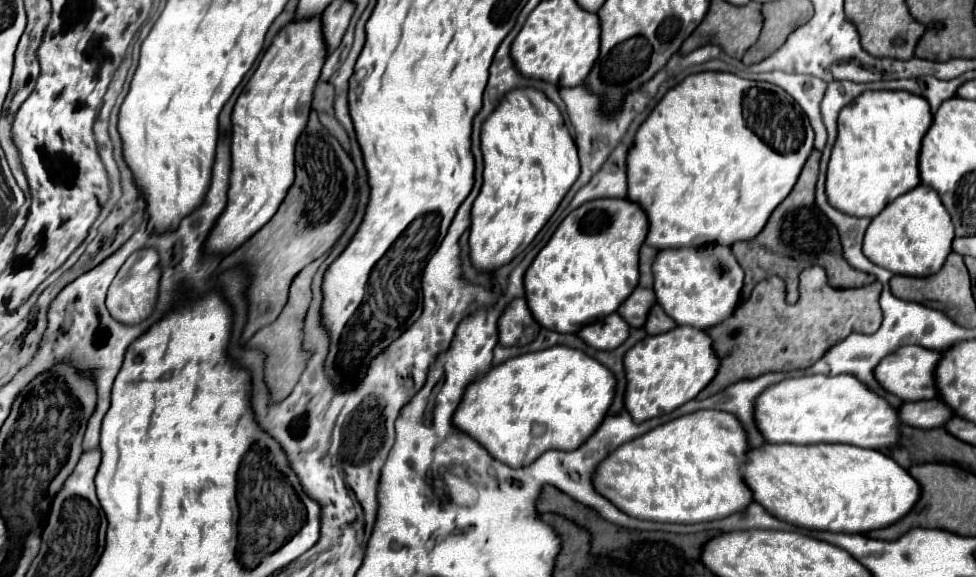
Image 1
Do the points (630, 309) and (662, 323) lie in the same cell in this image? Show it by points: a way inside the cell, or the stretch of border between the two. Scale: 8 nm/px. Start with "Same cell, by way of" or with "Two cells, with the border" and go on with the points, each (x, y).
Two cells, with the border (644, 327), (645, 322), (649, 317), (649, 312), (651, 312), (653, 306), (655, 306), (655, 304), (657, 303)

